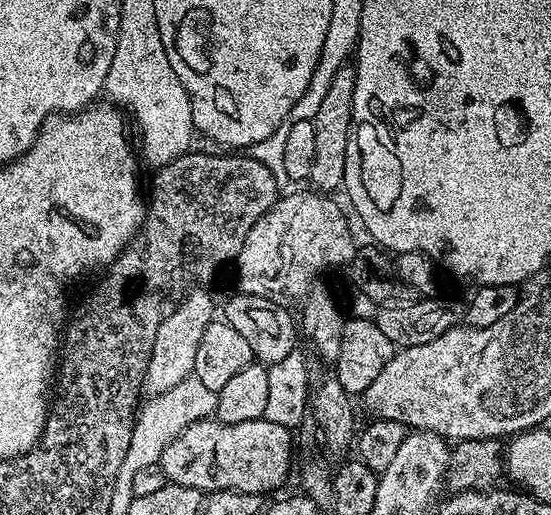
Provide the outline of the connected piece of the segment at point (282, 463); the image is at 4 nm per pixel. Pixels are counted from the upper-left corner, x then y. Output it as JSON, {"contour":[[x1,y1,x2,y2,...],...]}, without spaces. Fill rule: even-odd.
{"contour":[[204,419,187,425,165,447,158,466,168,482,204,491,236,489,239,493,266,495,287,481,291,469,292,430,267,420,238,421,224,425,218,419]]}

